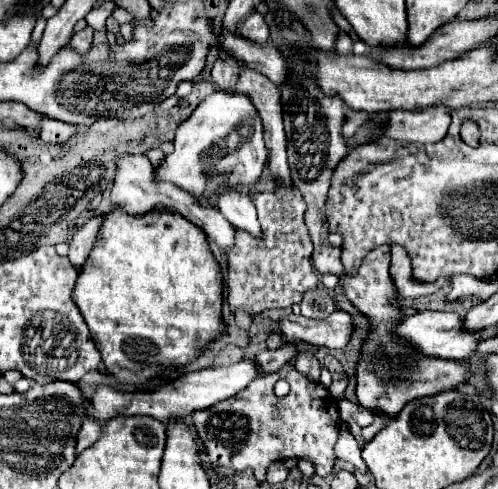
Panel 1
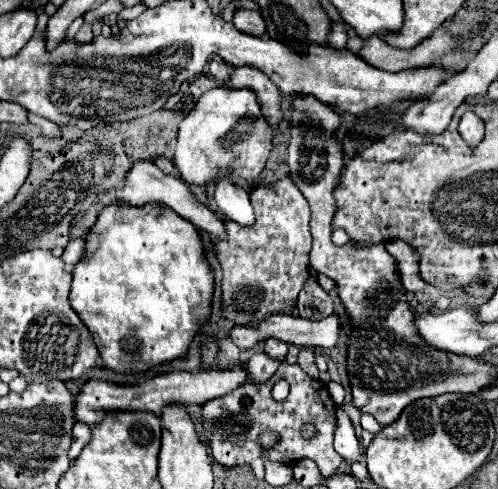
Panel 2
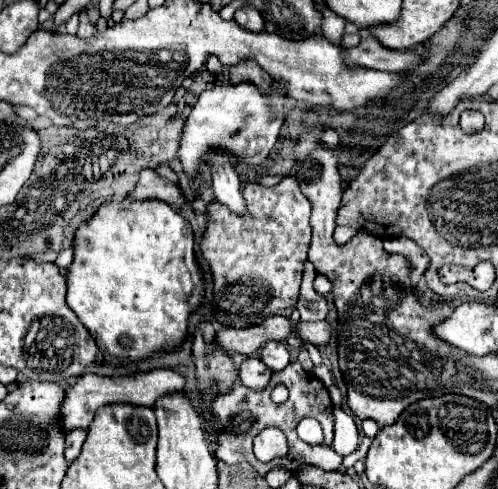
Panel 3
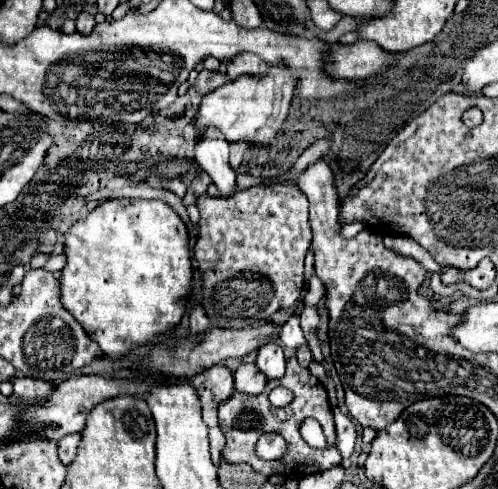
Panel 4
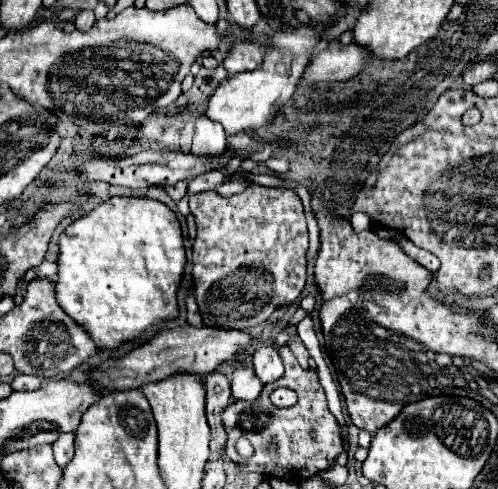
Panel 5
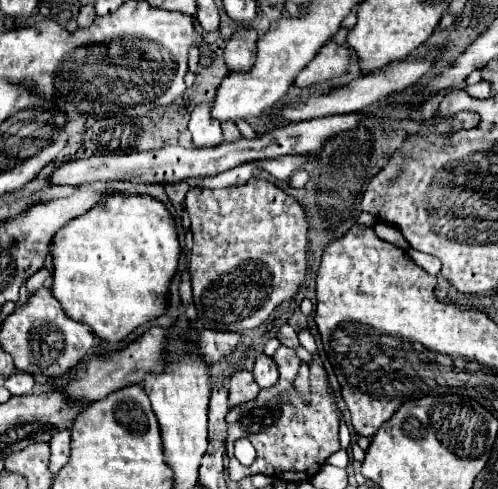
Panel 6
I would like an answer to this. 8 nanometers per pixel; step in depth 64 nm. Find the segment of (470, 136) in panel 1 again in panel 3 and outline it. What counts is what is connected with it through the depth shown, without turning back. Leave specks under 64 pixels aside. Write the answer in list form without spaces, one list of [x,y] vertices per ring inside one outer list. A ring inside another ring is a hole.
[[[472,110],[462,114],[462,130],[464,132],[476,132],[478,128],[482,128],[482,114],[472,114]]]

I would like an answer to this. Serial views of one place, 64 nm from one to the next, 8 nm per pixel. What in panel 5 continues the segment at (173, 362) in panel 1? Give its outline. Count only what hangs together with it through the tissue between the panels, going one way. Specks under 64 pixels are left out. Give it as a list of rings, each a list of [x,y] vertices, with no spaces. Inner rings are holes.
[[[114,196],[92,212],[74,220],[58,240],[56,300],[96,342],[98,348],[118,348],[152,324],[178,316],[176,292],[186,266],[184,238],[176,214],[162,202],[146,196]]]

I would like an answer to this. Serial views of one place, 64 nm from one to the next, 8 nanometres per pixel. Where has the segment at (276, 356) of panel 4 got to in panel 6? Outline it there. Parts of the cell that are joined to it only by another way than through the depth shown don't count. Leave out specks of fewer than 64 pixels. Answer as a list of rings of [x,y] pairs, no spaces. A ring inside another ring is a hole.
[[[260,354],[256,358],[256,364],[254,364],[254,380],[260,388],[272,388],[276,382],[278,382],[278,372],[276,372],[276,364],[272,358]]]

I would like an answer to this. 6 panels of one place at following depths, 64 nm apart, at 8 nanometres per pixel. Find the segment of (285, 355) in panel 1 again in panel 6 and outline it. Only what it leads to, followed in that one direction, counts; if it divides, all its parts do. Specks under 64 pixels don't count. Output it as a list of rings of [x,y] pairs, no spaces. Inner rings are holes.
[[[248,370],[236,372],[230,382],[228,382],[228,406],[240,406],[256,398],[258,394],[258,384],[252,380],[252,374]]]

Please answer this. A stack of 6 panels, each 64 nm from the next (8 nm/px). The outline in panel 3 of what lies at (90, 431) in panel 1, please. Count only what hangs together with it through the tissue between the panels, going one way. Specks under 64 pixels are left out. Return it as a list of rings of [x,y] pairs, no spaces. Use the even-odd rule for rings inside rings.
[[[76,430],[76,432],[68,432],[66,436],[66,450],[64,450],[64,458],[66,462],[74,462],[76,456],[80,454],[80,448],[86,440],[86,430]]]

